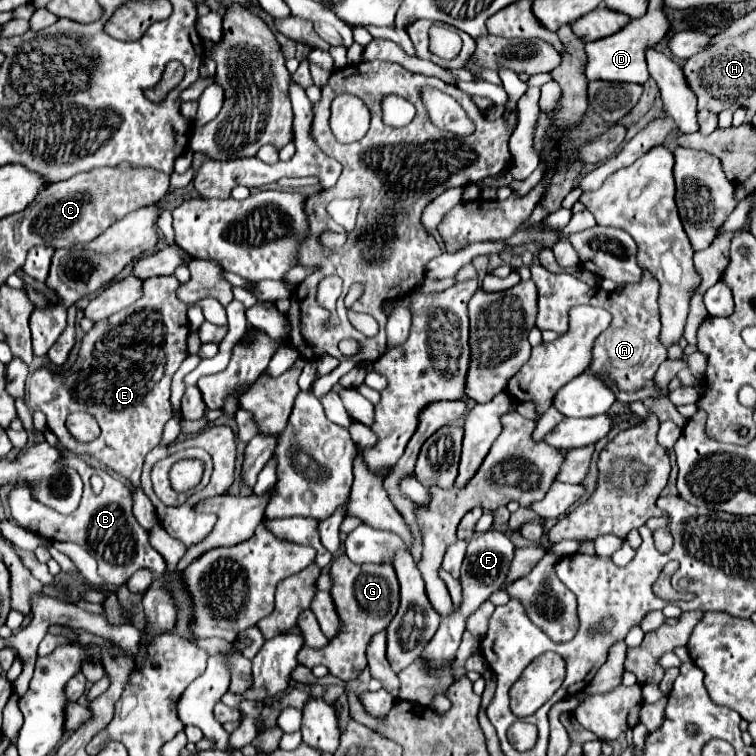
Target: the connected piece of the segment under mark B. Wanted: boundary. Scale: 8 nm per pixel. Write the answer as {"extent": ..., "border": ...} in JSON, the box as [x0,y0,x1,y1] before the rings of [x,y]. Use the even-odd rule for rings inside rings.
{"extent":[7,457,167,587],"border":[[[65,457],[65,465],[77,469],[77,473],[81,475],[81,479],[85,483],[85,491],[83,491],[83,499],[81,499],[79,507],[69,515],[61,515],[55,509],[49,509],[47,505],[33,501],[33,497],[29,493],[29,485],[17,485],[15,489],[11,489],[11,493],[7,497],[7,507],[9,507],[11,519],[17,521],[19,527],[23,527],[35,535],[47,537],[51,541],[71,541],[71,543],[81,545],[85,551],[89,551],[97,559],[99,575],[105,577],[109,581],[109,585],[119,587],[119,585],[127,583],[131,573],[135,573],[141,567],[147,567],[153,573],[165,573],[167,571],[165,559],[161,557],[161,553],[157,553],[155,547],[151,547],[149,531],[141,529],[141,525],[137,523],[137,519],[131,511],[131,503],[133,503],[131,487],[127,487],[123,481],[111,477],[105,469],[95,469],[95,467],[87,465],[79,457]],[[91,475],[103,477],[105,487],[103,487],[101,495],[95,495],[91,491],[91,483],[89,483]]]}

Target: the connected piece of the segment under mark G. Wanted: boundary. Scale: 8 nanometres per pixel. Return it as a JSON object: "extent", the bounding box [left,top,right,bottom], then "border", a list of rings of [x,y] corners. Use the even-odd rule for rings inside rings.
{"extent":[297,555,399,683],"border":[[[339,555],[331,561],[329,575],[333,581],[331,597],[341,621],[341,629],[337,631],[337,637],[329,639],[329,643],[321,649],[305,645],[297,655],[297,663],[309,669],[315,665],[325,665],[331,675],[347,683],[357,679],[367,667],[365,645],[369,637],[385,629],[395,617],[399,607],[399,583],[391,565],[353,565],[353,561],[349,561],[345,555]]]}

